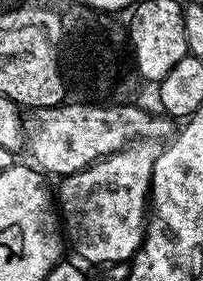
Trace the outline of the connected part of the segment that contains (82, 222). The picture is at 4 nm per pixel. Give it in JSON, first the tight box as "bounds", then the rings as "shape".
{"bounds":[55,141,157,265],"shape":[[[138,141],[128,147],[91,163],[81,171],[64,176],[60,180],[61,188],[55,191],[55,207],[63,220],[63,231],[67,243],[77,250],[76,258],[89,265],[98,263],[129,263],[145,239],[145,225],[149,209],[149,193],[153,166],[157,160],[157,151],[148,142]]]}

